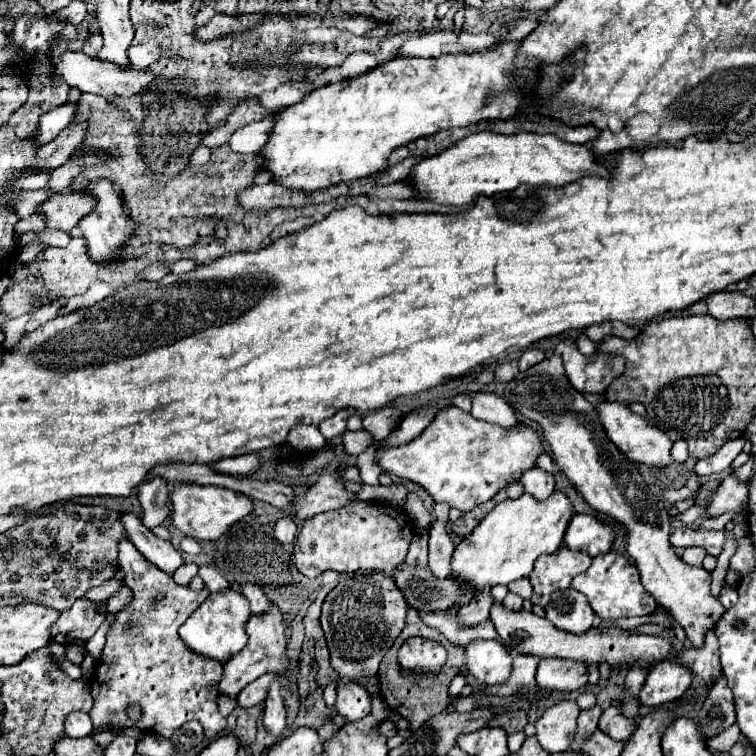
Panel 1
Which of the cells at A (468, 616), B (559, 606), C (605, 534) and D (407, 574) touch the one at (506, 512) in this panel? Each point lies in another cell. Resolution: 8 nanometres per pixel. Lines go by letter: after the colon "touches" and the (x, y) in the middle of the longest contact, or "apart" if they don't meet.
A: touches (485, 586)
B: apart
C: touches (566, 529)
D: touches (467, 582)

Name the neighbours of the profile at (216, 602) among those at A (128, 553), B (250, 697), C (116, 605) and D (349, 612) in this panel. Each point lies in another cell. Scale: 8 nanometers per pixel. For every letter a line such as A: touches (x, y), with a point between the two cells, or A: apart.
A: touches (187, 645)
B: apart
C: apart
D: apart

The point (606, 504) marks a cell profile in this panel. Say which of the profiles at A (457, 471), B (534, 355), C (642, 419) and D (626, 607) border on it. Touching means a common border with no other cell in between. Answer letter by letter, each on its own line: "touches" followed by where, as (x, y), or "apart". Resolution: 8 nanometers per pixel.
A: touches (543, 441)
B: touches (534, 364)
C: touches (612, 440)
D: touches (641, 581)

